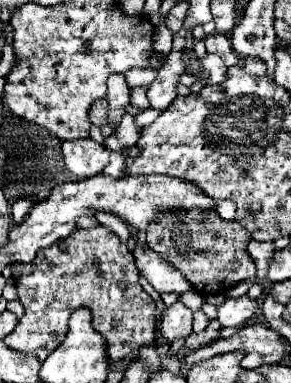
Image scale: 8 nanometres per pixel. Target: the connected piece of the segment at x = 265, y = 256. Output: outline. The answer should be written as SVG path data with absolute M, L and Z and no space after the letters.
M251 241L249 243L249 255L253 257L255 265L257 265L257 275L253 277L253 281L263 281L267 277L267 261L271 261L273 253L275 253L275 245L273 243L261 243L261 241Z

